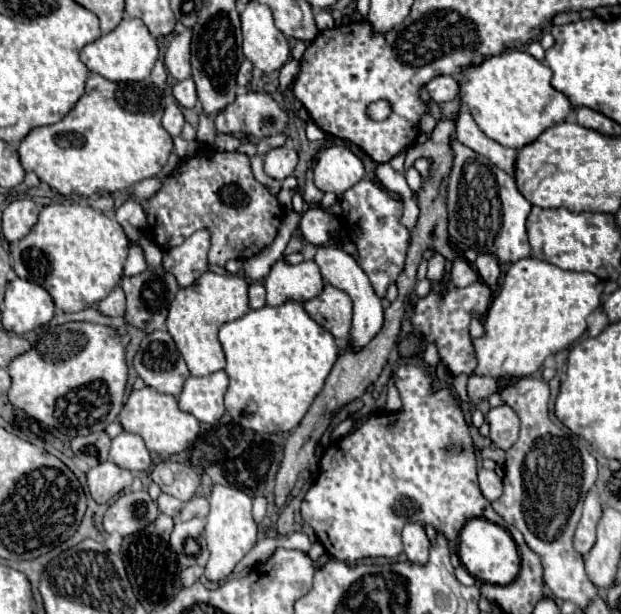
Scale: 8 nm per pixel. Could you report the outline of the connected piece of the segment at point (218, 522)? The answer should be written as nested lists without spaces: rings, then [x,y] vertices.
[[[214,485],[210,495],[210,513],[206,517],[206,541],[210,551],[210,559],[206,563],[206,577],[210,581],[226,579],[242,561],[242,557],[256,545],[256,535],[258,527],[252,519],[252,499],[236,487]]]

